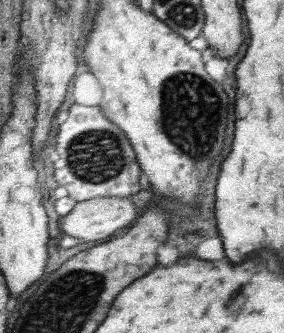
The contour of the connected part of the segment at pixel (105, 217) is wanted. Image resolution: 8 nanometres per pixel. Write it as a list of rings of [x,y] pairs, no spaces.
[[[95,198],[78,202],[65,217],[59,219],[60,230],[77,238],[79,243],[97,242],[118,236],[139,218],[139,208],[129,198]]]

